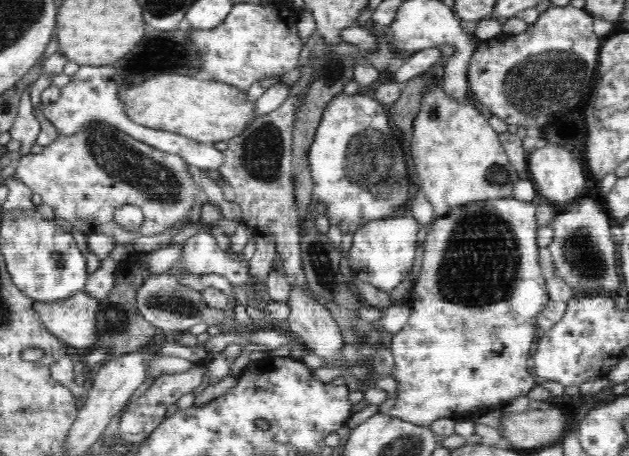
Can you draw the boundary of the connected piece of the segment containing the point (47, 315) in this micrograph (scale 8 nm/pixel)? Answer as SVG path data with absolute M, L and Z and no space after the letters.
M84 290L78 291L63 300L34 301L32 309L36 310L44 326L56 334L66 345L76 348L88 348L98 341L96 336L96 313L99 313L99 305L102 299L94 298Z

